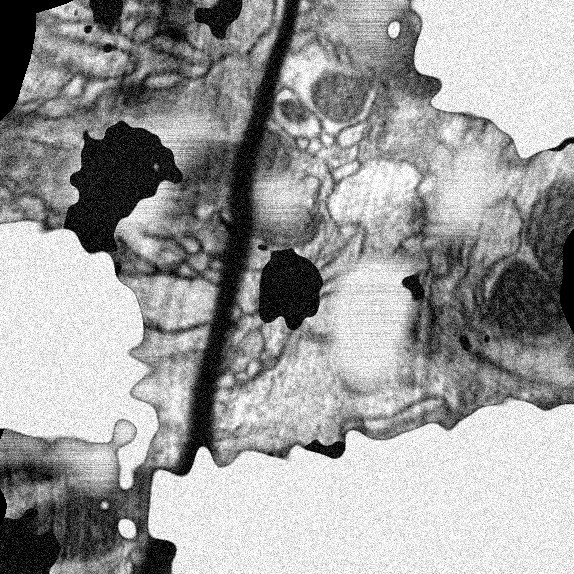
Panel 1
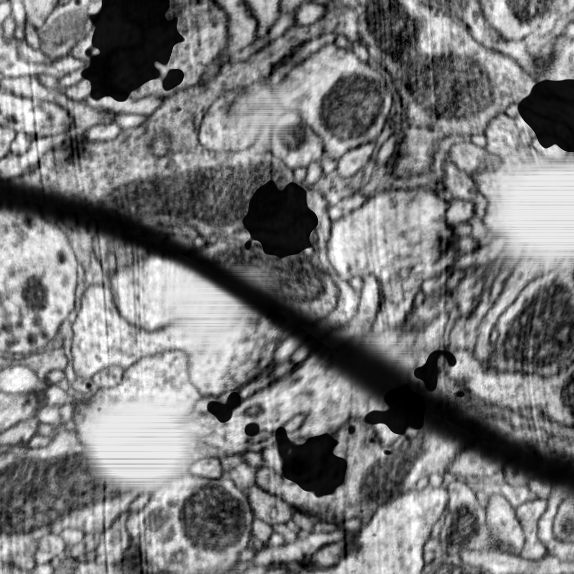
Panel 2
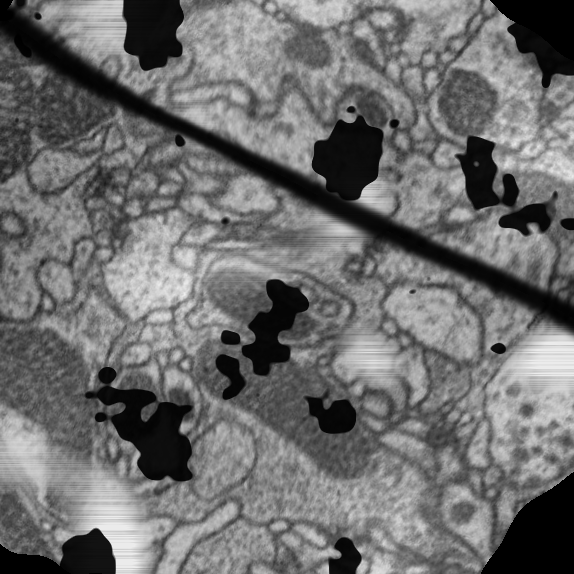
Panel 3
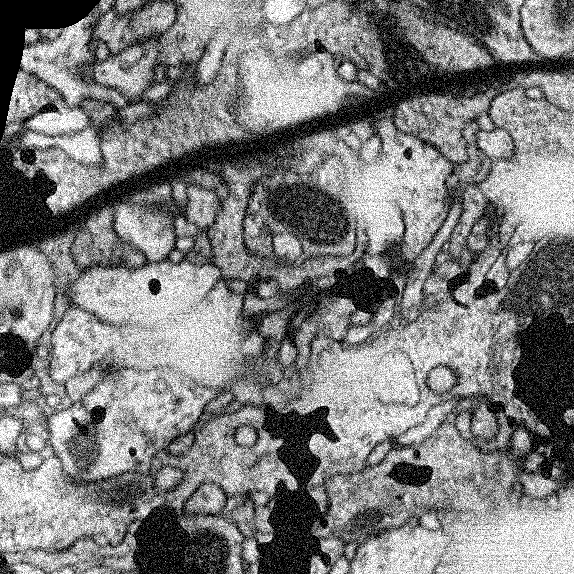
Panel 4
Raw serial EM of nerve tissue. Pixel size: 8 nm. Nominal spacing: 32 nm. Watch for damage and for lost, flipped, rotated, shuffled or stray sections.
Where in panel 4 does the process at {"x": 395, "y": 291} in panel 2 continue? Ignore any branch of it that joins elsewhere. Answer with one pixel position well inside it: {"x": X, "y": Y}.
{"x": 412, "y": 175}

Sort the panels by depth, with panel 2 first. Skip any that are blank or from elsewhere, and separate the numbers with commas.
2, 1, 3, 4

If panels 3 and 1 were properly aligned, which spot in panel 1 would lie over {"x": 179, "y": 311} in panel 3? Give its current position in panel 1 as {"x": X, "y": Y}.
{"x": 330, "y": 184}

